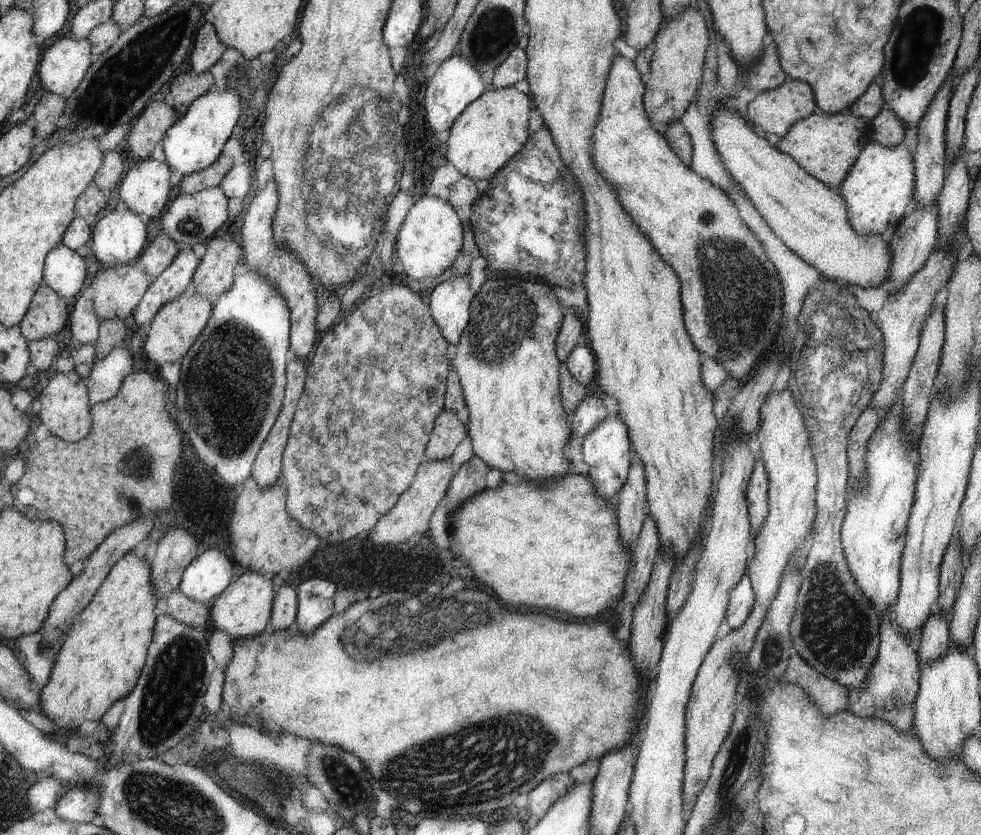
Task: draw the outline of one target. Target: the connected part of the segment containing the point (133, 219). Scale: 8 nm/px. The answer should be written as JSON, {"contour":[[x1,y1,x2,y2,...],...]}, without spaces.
{"contour":[[124,206,114,209,107,216,103,216,99,223,92,227,91,240,85,252,91,260,96,260,98,266,102,268,112,268,118,265,134,263,134,258,140,256,146,246,146,224,140,220,138,213,132,214,132,211]]}

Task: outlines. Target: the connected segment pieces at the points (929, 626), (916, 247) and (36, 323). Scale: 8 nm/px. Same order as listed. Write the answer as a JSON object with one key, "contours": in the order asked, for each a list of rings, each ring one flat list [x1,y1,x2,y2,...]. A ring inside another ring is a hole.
{"contours":[[[932,614,924,623,918,650,921,668,926,663,940,660,951,647,950,618,944,614]],[[931,205,923,209,916,209,913,216,902,218,892,230,892,239,889,241,894,262,891,264,891,276,881,287,887,296,899,291,906,283,926,264,928,257,936,250,938,236,937,206]],[[45,283,36,291,34,302,19,325,28,342,39,341,54,338,54,334,68,327,70,318,70,310,59,293]]]}

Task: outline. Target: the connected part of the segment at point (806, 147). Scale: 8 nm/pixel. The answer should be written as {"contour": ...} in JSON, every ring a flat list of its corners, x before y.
{"contour":[[849,110,833,115,818,112,794,124,787,135,778,141,776,148,780,152,788,153,808,173,834,189,847,178,855,160,859,158,860,151,872,142,870,130,870,122,855,117]]}

